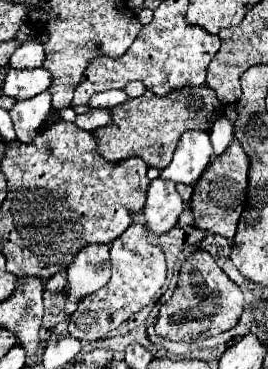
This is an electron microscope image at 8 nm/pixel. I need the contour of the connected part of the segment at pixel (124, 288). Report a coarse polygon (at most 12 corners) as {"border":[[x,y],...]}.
{"border":[[142,221],[112,241],[112,277],[68,333],[102,339],[146,307],[166,259]]}

